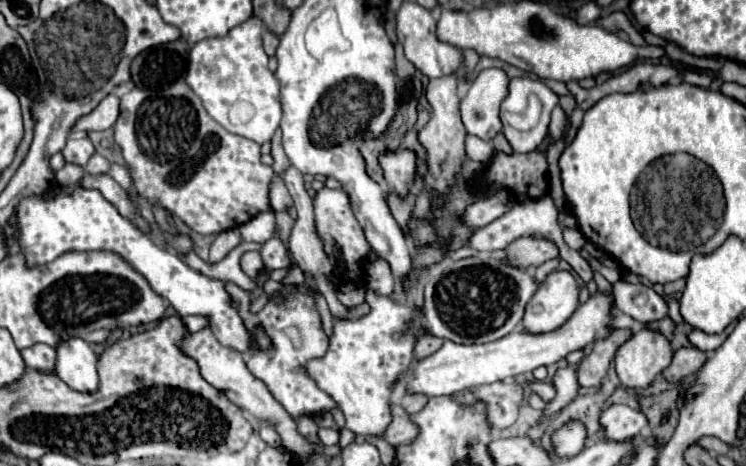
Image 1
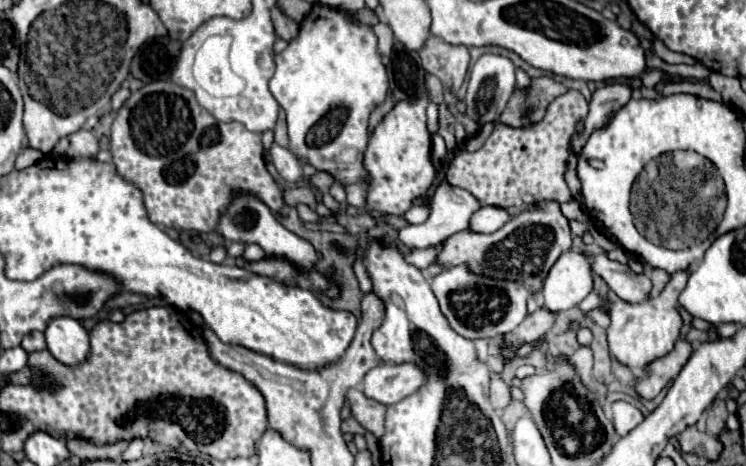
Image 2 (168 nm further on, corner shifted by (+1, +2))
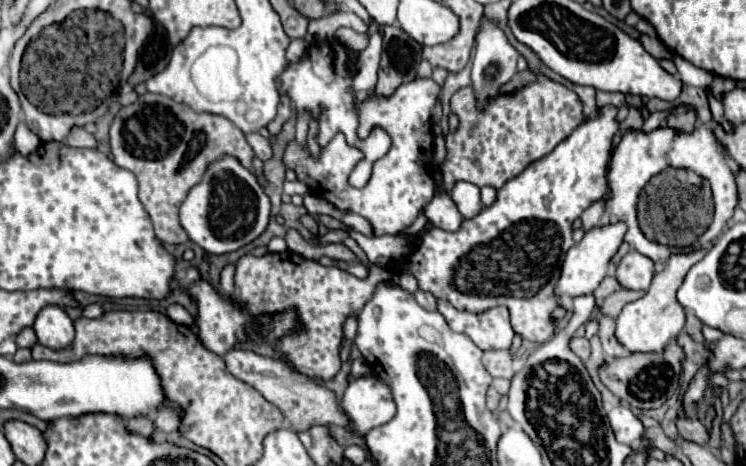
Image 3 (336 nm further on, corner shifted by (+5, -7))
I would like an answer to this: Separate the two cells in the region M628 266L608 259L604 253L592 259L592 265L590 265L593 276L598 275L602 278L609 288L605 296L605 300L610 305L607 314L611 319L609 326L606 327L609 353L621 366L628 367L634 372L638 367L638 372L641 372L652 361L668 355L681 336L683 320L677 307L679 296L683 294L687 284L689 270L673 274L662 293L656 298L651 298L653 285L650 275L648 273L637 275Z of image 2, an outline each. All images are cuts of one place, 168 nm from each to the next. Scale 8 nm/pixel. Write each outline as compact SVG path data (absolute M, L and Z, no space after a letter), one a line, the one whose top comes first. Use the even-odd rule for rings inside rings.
M604 253L592 259L591 271L608 284L616 296L626 303L642 303L651 298L652 283L648 273L636 274L618 261L608 259Z
M689 270L673 274L658 297L646 299L642 303L626 303L618 298L612 290L607 291L605 300L610 305L607 314L611 319L609 326L606 327L607 345L613 360L634 372L638 367L638 372L641 372L652 361L668 355L674 349L681 336L680 330L683 321L677 310L679 296L683 294L688 277Z

